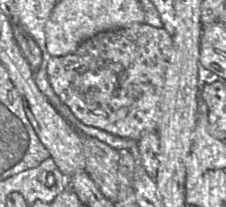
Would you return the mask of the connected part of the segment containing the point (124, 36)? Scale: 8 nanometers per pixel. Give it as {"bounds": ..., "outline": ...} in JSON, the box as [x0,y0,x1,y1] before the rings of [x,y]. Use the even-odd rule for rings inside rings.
{"bounds":[47,24,172,140],"outline":[[[133,24],[100,32],[83,41],[71,54],[49,57],[47,76],[60,101],[82,124],[119,137],[139,140],[146,133],[157,132],[159,102],[171,49],[172,36],[162,27]]]}

